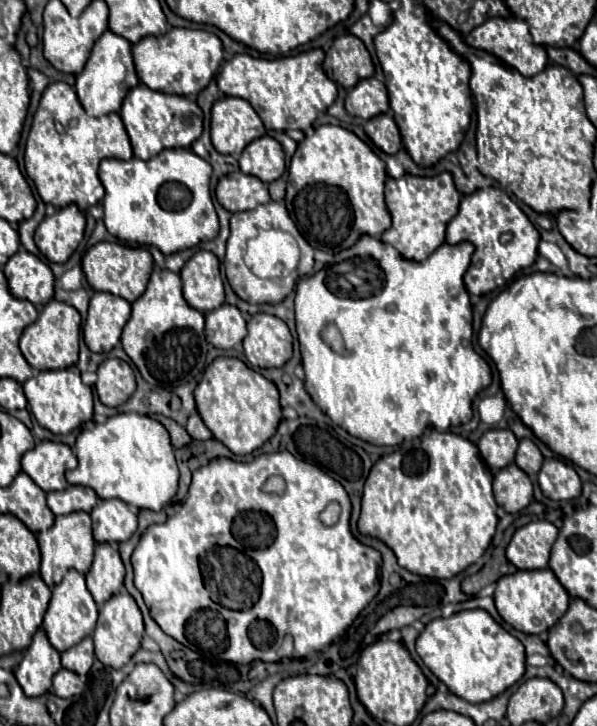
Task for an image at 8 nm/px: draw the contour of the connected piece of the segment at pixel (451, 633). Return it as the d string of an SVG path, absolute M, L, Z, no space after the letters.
M463 610L451 618L435 618L417 638L417 654L451 694L471 702L487 702L503 694L525 674L525 648L485 610Z

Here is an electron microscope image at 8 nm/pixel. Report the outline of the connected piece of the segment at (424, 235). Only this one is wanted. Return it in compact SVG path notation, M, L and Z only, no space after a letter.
M443 172L435 178L417 178L405 174L403 178L387 178L385 182L385 204L391 214L391 228L381 236L381 242L395 248L401 258L421 262L435 248L445 242L445 228L449 220L459 210L459 192L455 190L453 178L449 172Z

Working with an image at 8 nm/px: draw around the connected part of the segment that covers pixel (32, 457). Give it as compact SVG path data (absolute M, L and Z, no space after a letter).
M37 442L37 446L25 452L23 472L43 490L65 490L67 480L65 472L77 466L77 458L69 446L57 442Z

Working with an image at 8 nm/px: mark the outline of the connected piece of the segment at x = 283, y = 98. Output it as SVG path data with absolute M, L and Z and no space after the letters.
M319 48L273 60L235 54L221 66L217 86L225 96L245 98L255 108L267 130L307 130L317 114L327 110L337 98L337 84L331 82L321 68L323 58L325 54Z

